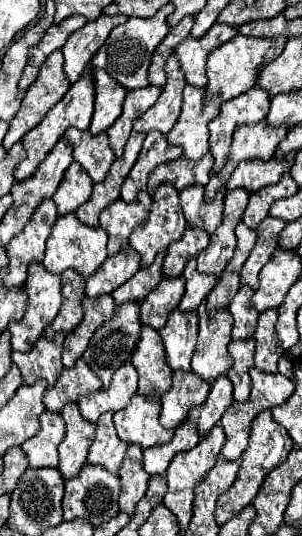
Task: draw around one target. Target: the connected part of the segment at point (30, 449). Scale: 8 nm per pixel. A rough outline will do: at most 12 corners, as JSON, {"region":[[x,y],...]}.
{"region":[[45,411],[41,431],[21,449],[29,467],[57,467],[65,437],[61,413]]}

